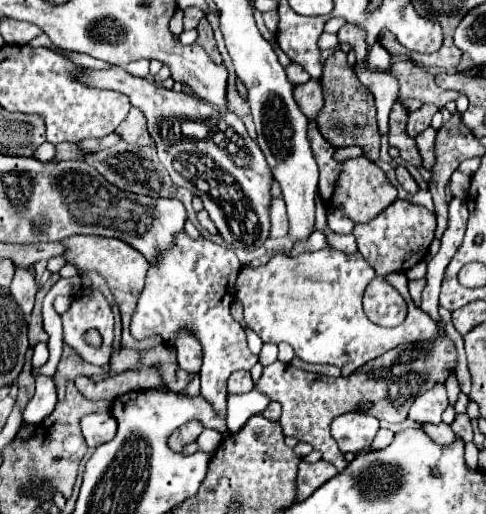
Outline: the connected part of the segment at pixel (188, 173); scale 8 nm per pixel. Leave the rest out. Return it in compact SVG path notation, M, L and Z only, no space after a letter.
M109 66L103 70L77 68L75 78L89 88L115 90L131 98L131 106L139 108L147 118L147 130L155 142L157 156L169 172L173 184L191 190L203 200L209 218L215 222L219 234L231 244L231 248L253 252L263 246L271 230L269 206L273 176L261 148L249 138L241 118L231 112L219 112L213 106L209 114L207 106L207 122L211 128L207 128L203 138L191 138L183 134L183 124L205 120L199 100L157 86L147 78L131 76L121 66Z

